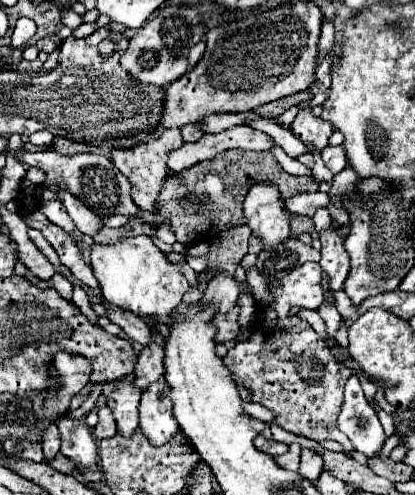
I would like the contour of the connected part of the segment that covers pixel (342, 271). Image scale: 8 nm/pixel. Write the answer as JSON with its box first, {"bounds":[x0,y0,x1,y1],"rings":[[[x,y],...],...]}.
{"bounds":[319,220,349,296],"rings":[[[331,220],[331,230],[319,234],[319,240],[323,244],[319,264],[329,274],[329,294],[331,296],[335,290],[343,290],[343,282],[349,274],[349,254],[343,248],[345,236],[339,234],[341,226],[343,224]]]}

